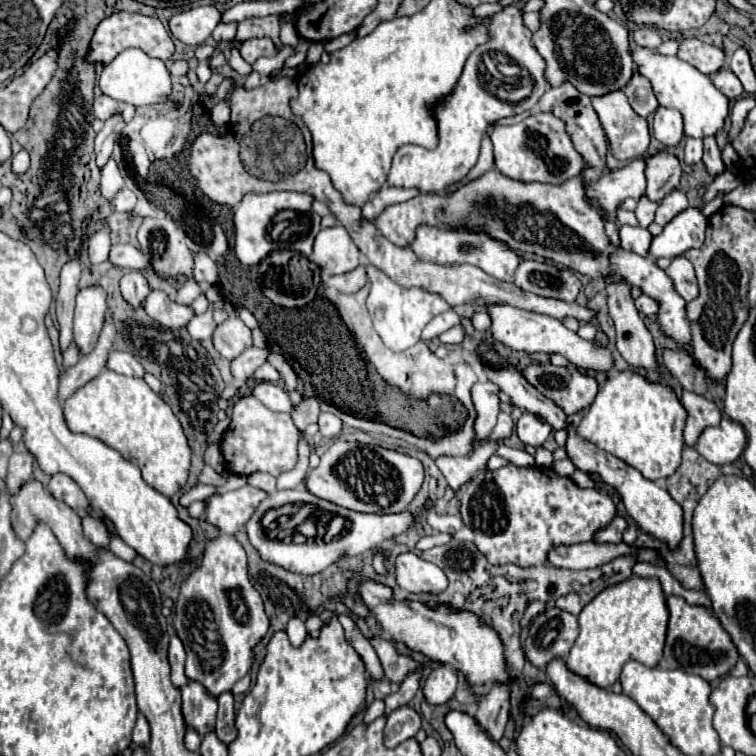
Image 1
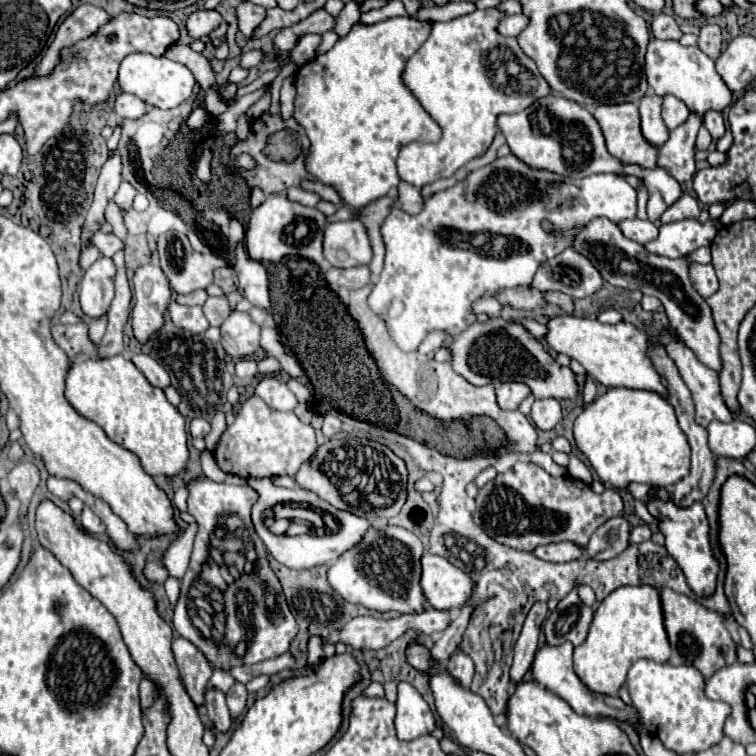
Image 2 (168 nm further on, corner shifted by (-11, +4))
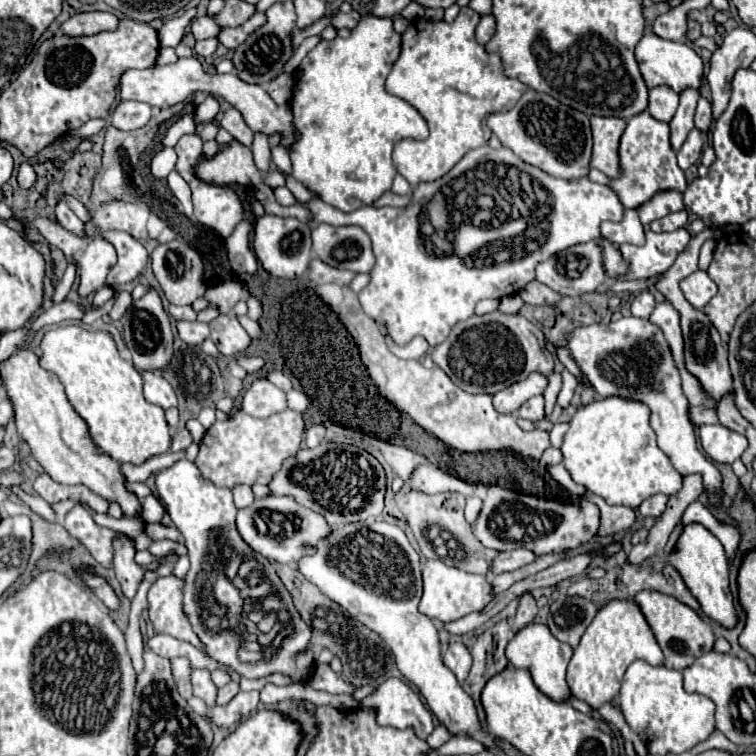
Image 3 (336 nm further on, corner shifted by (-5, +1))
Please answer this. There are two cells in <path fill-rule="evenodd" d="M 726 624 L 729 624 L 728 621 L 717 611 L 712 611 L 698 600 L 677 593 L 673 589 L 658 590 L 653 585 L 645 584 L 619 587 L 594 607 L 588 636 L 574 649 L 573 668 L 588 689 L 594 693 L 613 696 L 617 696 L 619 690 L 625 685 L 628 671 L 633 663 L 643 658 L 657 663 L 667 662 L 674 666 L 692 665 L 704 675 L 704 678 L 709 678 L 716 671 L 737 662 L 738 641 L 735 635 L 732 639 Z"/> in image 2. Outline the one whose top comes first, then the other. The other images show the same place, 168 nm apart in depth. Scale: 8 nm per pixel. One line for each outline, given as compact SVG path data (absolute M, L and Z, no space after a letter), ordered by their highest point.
M640 584L619 587L596 604L588 636L574 649L573 668L594 693L617 696L633 663L643 658L664 663L670 657L671 645L664 627L660 590L653 585Z
M669 588L660 589L660 600L664 610L664 627L671 645L671 657L667 663L674 666L692 665L704 678L709 678L716 671L737 662L738 641L735 635L732 639L728 633L726 624L729 623L723 615L706 608L698 600Z

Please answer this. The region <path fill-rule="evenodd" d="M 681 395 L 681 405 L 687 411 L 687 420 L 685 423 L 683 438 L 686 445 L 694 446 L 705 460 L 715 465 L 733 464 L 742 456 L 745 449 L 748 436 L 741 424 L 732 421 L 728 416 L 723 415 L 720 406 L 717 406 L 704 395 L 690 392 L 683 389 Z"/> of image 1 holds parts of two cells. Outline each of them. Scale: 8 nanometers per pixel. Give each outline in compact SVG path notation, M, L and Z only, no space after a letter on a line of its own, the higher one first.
M685 389L682 392L681 405L687 411L683 438L686 445L695 446L703 430L709 426L719 425L723 412L720 406L706 399L704 395L698 395Z
M723 415L719 425L709 426L701 432L694 448L709 463L722 466L733 464L742 456L747 439L741 424Z

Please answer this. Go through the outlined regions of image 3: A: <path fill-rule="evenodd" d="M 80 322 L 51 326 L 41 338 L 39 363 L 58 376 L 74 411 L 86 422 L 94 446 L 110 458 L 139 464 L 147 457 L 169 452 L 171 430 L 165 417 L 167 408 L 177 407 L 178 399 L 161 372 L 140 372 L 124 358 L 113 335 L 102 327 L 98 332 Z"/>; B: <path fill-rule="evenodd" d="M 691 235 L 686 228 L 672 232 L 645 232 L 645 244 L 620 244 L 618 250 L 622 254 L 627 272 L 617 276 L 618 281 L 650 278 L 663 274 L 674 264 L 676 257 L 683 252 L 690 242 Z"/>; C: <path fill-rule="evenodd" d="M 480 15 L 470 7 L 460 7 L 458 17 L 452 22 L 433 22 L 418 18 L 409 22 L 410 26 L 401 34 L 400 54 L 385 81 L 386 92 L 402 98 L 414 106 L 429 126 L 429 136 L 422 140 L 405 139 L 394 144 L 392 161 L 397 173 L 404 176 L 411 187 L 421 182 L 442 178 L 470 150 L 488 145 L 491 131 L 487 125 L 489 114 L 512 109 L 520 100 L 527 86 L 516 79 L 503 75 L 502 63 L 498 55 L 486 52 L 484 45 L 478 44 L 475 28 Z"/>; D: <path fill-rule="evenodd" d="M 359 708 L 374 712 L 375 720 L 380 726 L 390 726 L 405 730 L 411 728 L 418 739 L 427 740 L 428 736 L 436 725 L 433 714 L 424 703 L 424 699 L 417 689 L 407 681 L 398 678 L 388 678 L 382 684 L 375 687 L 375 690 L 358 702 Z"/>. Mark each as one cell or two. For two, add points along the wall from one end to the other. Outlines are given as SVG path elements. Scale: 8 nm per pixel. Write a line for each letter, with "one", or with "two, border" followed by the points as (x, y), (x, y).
A: two, border (141, 372), (143, 395), (148, 401), (156, 403), (164, 411)
B: one
C: one
D: one

